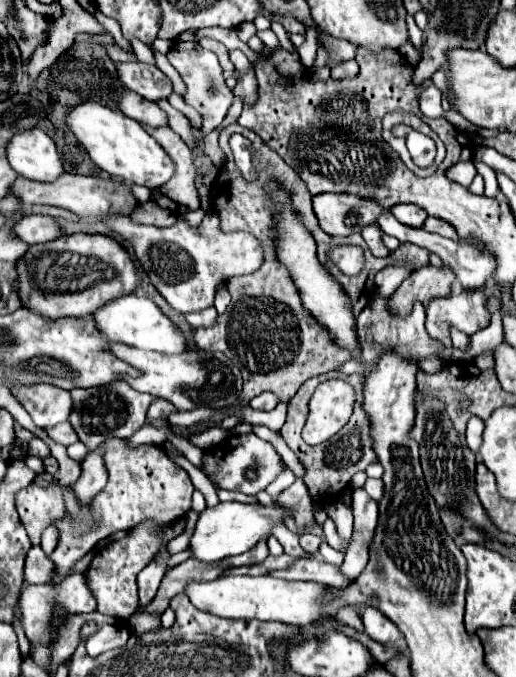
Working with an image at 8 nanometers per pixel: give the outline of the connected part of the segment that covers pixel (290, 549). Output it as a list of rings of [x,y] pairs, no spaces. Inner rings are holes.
[[[277,526],[273,530],[273,534],[279,540],[279,544],[285,548],[285,554],[291,554],[291,556],[307,556],[303,552],[303,548],[299,548],[299,536],[295,532],[291,532],[287,526]]]

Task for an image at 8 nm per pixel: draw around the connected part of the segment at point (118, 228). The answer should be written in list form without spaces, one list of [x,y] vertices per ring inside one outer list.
[[[207,212],[199,228],[191,228],[183,216],[167,228],[137,224],[127,216],[107,218],[105,224],[125,238],[143,270],[153,278],[153,286],[183,314],[213,306],[219,284],[227,282],[231,276],[255,272],[263,264],[261,242],[249,236],[249,232],[221,232],[215,212]]]

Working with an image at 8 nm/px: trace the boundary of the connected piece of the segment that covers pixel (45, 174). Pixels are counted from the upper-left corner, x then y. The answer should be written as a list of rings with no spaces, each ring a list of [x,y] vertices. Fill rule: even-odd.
[[[39,128],[17,134],[7,146],[7,158],[19,176],[37,182],[53,182],[65,172],[55,142]]]

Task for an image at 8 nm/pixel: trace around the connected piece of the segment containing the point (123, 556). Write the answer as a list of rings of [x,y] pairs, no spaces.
[[[146,520],[132,529],[127,538],[115,540],[107,544],[103,550],[96,552],[89,568],[85,571],[85,577],[89,580],[89,588],[93,596],[97,598],[97,604],[99,604],[97,612],[115,616],[115,618],[125,618],[125,620],[137,612],[137,574],[153,560],[153,556],[157,554],[157,548],[160,548],[163,541],[170,541],[182,533],[184,526],[182,525],[180,529],[181,523],[183,524],[181,521],[176,522],[174,527],[161,526],[162,532],[175,531],[175,535],[166,537],[164,534],[160,537],[159,525]]]

